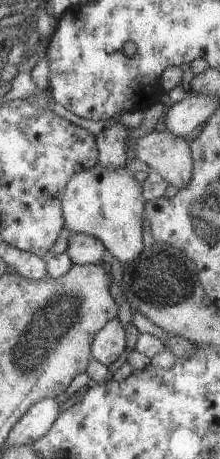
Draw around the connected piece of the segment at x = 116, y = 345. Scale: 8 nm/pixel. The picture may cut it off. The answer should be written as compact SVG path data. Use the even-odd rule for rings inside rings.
M117 318L107 321L95 333L90 346L92 359L105 366L112 365L125 350L125 329Z

